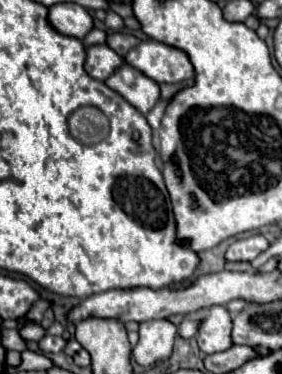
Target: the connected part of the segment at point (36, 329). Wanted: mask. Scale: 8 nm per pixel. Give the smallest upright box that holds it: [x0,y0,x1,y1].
[18,324,46,342]

